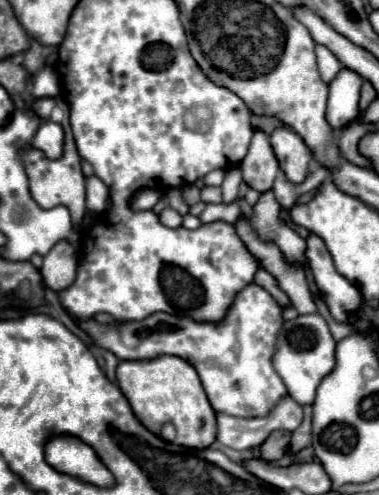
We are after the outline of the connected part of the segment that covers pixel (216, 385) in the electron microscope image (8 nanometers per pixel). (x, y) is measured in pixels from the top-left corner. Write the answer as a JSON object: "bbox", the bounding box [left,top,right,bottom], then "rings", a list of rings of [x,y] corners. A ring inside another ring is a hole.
{"bbox":[79,282,287,418],"rings":[[[251,282],[237,292],[227,316],[217,324],[155,312],[139,322],[101,326],[95,320],[87,320],[79,322],[79,326],[97,346],[111,350],[119,360],[143,360],[161,354],[173,354],[187,360],[197,370],[215,412],[237,418],[255,418],[267,416],[267,412],[271,412],[271,408],[287,394],[287,388],[271,362],[275,354],[275,336],[283,322],[283,308],[277,300],[265,288]]]}

